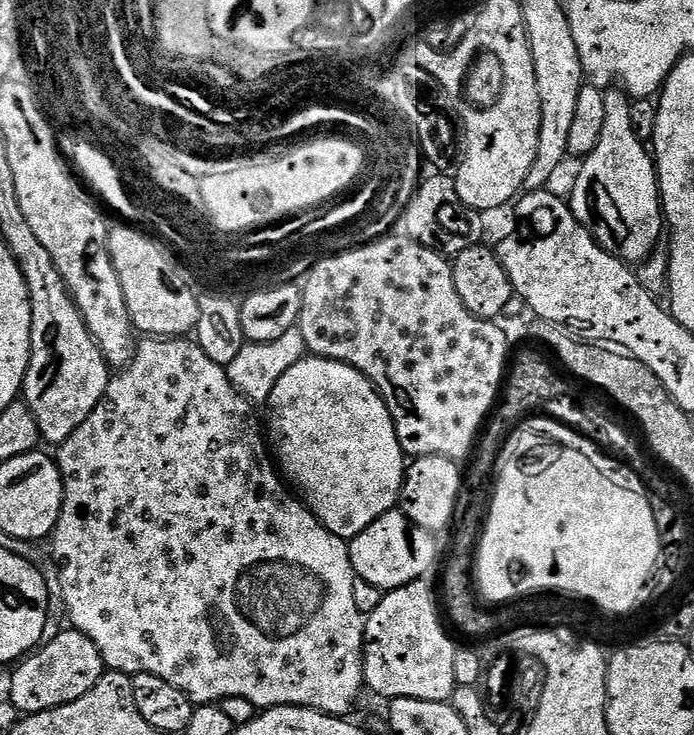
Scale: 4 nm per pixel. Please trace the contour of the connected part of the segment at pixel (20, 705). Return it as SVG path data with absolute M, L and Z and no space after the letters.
M75 630L60 631L52 642L37 647L31 655L21 659L15 668L16 673L12 676L12 685L6 696L21 714L54 710L82 698L82 694L94 690L106 671L104 660L98 654L98 646Z

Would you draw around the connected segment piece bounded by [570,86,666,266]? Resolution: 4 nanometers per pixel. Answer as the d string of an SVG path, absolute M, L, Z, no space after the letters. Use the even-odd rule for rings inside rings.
M613 86L604 92L605 118L602 132L598 134L598 144L589 156L583 157L580 173L572 184L570 207L578 222L595 238L596 241L612 256L617 256L629 266L636 266L656 248L660 240L660 231L666 228L666 221L660 203L660 181L656 175L656 165L645 141L634 134L630 122L632 100L627 92Z

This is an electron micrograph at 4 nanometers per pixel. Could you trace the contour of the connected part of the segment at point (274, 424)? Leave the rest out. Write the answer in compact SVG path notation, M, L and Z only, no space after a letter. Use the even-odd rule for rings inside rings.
M305 355L304 359L294 362L294 366L290 366L290 370L286 370L286 374L282 374L282 378L278 378L278 386L274 386L270 398L266 401L266 408L268 408L266 432L270 437L270 448L274 453L275 463L282 473L283 479L295 489L308 511L320 519L320 524L326 526L326 530L330 530L338 538L351 542L358 534L362 534L362 530L366 530L366 526L370 526L370 522L382 518L382 514L393 511L399 505L400 491L404 485L406 457L398 442L398 434L394 430L394 422L386 402L376 391L376 387L358 370L354 370L354 366L343 364L341 360L327 360L321 356Z

